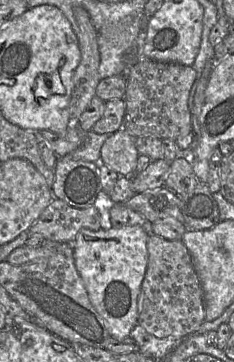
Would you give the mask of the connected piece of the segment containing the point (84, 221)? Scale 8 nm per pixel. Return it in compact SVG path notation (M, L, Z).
M53 198L39 218L29 228L28 233L40 234L47 241L73 244L81 229L97 231L101 229L101 216L93 205L79 209L61 199Z

